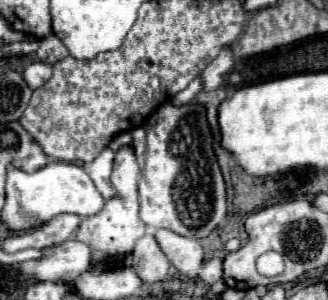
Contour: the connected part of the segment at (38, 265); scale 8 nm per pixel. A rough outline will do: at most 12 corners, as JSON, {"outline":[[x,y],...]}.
{"outline":[[82,241],[44,249],[20,265],[38,281],[74,281],[90,267]]}

